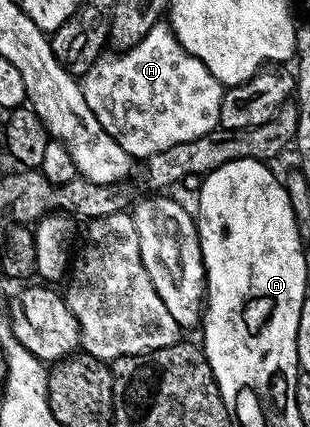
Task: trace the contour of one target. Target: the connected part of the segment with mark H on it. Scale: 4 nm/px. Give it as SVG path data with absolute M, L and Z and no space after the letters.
M160 21L141 37L132 47L126 48L120 59L107 59L100 57L86 75L82 76L81 86L87 94L89 109L101 121L101 129L109 133L136 160L146 160L148 156L161 153L170 146L181 145L193 141L197 137L205 137L209 132L219 127L219 114L221 101L225 90L223 84L209 73L203 60L190 55L183 48L182 38L177 34L176 28L170 22Z

